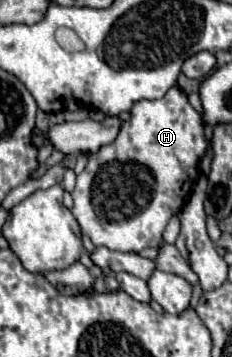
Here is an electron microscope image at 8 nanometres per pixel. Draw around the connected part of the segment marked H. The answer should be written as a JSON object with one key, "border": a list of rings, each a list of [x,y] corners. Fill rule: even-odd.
{"border":[[[179,87],[169,89],[163,99],[135,103],[131,119],[123,123],[117,139],[97,153],[91,153],[85,171],[77,175],[77,185],[71,195],[77,207],[75,219],[81,223],[83,233],[89,235],[93,245],[113,251],[143,251],[159,245],[167,221],[181,211],[185,199],[193,191],[199,177],[199,163],[205,157],[207,147],[209,143],[205,139],[201,115],[189,105],[187,95]]]}

